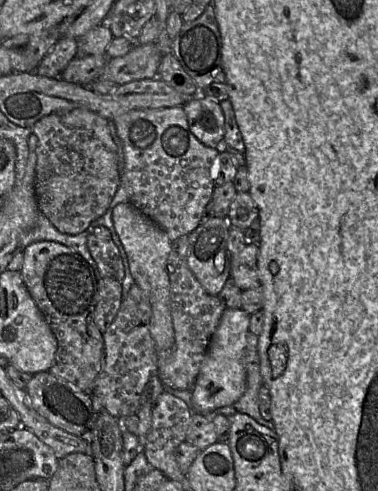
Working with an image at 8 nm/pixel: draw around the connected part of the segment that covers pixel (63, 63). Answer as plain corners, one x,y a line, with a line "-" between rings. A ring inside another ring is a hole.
61,37
48,51
34,72
48,78
60,77
69,62
76,57
76,54
77,39

